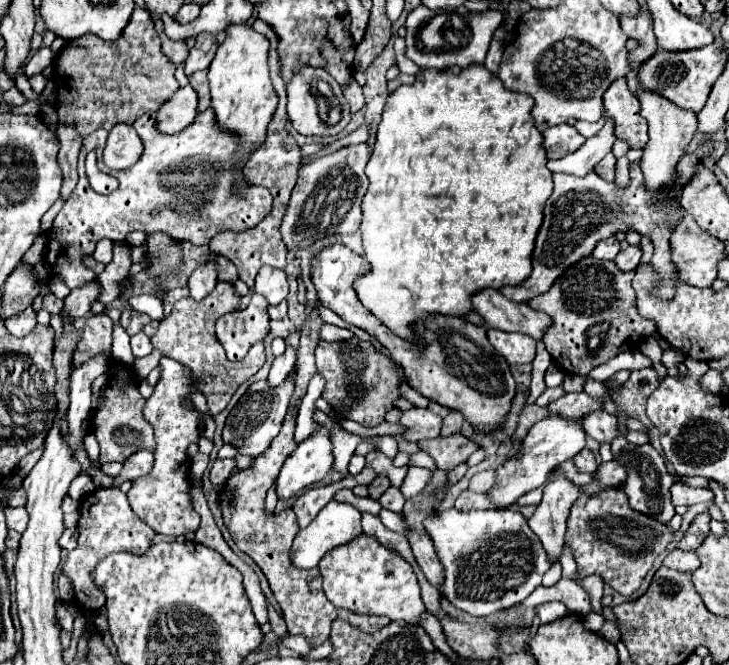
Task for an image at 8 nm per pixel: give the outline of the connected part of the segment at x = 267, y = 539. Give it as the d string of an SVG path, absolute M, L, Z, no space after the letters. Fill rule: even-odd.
M289 410L287 418L283 422L283 430L273 438L271 448L253 458L253 464L247 470L239 470L235 474L231 474L227 478L227 482L223 484L225 490L221 490L221 498L219 498L219 508L225 520L225 526L233 538L233 542L237 544L237 548L241 552L245 552L247 556L251 556L255 560L255 564L263 570L263 574L269 580L269 586L275 594L275 600L279 602L289 634L301 634L307 638L307 642L317 648L321 646L327 638L329 638L329 630L333 620L343 618L359 628L361 632L377 632L383 626L387 626L389 618L385 616L361 616L361 614L353 614L341 608L335 608L327 598L325 592L321 588L321 574L319 568L311 568L311 570L297 570L291 562L289 562L289 550L293 544L295 534L299 532L297 520L293 512L281 512L277 516L267 516L263 510L265 504L265 496L267 490L271 488L271 480L277 478L279 468L283 466L285 458L297 448L295 442L295 426L297 426L297 412ZM305 594L311 594L311 598L305 604Z

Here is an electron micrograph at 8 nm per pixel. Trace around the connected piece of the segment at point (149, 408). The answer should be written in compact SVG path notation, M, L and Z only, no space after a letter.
M161 358L159 362L161 368L161 378L153 388L151 398L145 402L143 414L149 424L155 428L155 438L157 438L157 450L155 450L155 466L153 470L137 478L127 492L131 510L145 522L149 524L155 532L159 534L171 534L171 536L181 536L181 534L191 534L197 532L199 528L199 514L191 506L189 498L189 466L191 462L187 460L187 446L191 442L197 442L201 436L199 424L203 422L203 412L199 412L193 402L191 402L191 390L197 390L201 382L197 382L185 366L171 358Z

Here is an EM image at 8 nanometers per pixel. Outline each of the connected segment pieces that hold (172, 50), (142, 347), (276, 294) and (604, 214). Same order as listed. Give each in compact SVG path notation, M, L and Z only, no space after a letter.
M159 24L159 28L157 28L157 32L159 32L159 36L161 36L163 54L165 54L175 66L181 66L181 64L185 62L185 58L187 58L187 52L189 52L187 42L173 42L171 38L167 38L167 34L163 34L161 24Z
M143 332L131 336L131 348L133 348L133 356L147 356L153 352L153 344L149 336L145 336Z
M263 266L255 278L255 292L261 294L269 304L279 304L289 292L285 272L271 266Z
M631 164L631 182L627 188L619 188L615 182L605 182L595 172L587 174L585 178L577 178L571 174L553 174L555 190L545 204L543 224L535 238L533 250L533 272L521 286L501 286L501 294L513 302L527 302L535 294L547 292L549 286L555 282L557 276L563 274L565 268L575 264L585 254L591 254L595 244L603 238L613 236L615 232L625 232L627 228L635 228L639 234L651 238L655 252L651 263L659 272L663 284L659 294L663 298L673 298L673 266L669 256L669 224L671 216L665 218L665 212L655 210L655 204L661 200L657 194L645 190L643 174L639 164Z

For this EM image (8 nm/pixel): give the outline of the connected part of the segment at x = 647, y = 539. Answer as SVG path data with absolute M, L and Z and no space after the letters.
M605 488L601 494L581 494L571 508L567 520L565 542L573 548L579 574L599 574L605 584L623 596L631 596L639 590L641 580L651 570L655 558L673 542L675 532L647 514L637 514L627 502L621 488Z

